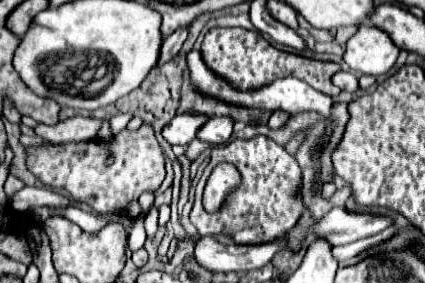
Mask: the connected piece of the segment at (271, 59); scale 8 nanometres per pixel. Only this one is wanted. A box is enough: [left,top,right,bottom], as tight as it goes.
[202,28,340,95]

